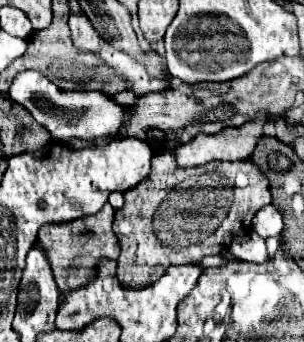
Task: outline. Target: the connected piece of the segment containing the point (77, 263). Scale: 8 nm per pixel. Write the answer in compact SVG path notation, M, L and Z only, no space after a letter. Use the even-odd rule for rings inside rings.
M105 204L101 212L97 212L97 216L83 216L81 220L71 220L69 224L45 224L45 228L41 228L37 242L47 250L47 258L51 262L53 276L57 280L61 294L79 288L89 278L93 278L97 260L101 256L117 260L119 244L117 236L111 230L111 222L113 222L113 206Z

